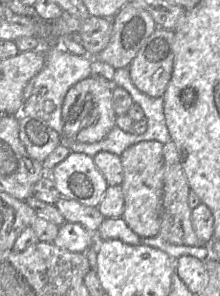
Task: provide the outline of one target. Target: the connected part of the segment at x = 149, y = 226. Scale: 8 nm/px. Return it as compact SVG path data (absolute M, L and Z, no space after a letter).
M156 140L141 141L131 145L120 155L124 171L121 184L124 195L122 218L141 238L155 237L160 231L164 180L163 145Z

